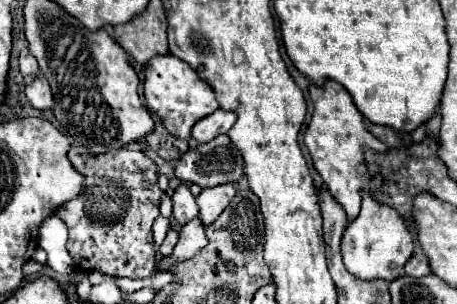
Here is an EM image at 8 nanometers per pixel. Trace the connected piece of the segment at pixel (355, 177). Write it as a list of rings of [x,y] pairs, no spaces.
[[[327,81],[325,87],[311,85],[309,93],[311,93],[315,111],[313,111],[311,123],[307,125],[307,131],[305,131],[305,145],[311,153],[317,173],[325,181],[329,193],[345,209],[347,219],[353,221],[359,215],[361,191],[372,190],[367,189],[369,187],[369,171],[363,169],[367,165],[365,155],[363,155],[363,147],[375,149],[377,153],[385,153],[389,147],[385,143],[381,143],[377,137],[373,137],[371,131],[365,127],[361,113],[353,105],[353,101],[351,101],[349,93],[343,89],[343,85],[339,85],[335,81]]]

